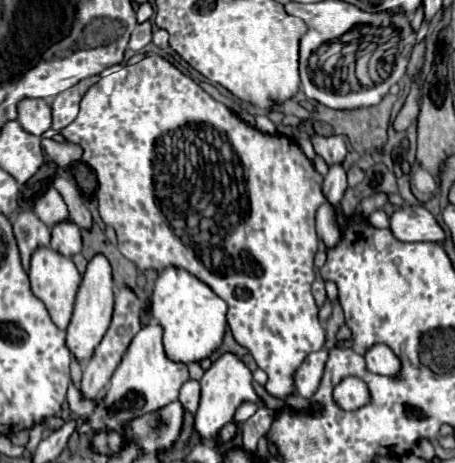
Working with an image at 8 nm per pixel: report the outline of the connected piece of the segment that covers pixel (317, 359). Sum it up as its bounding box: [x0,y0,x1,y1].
[294,350,328,398]

